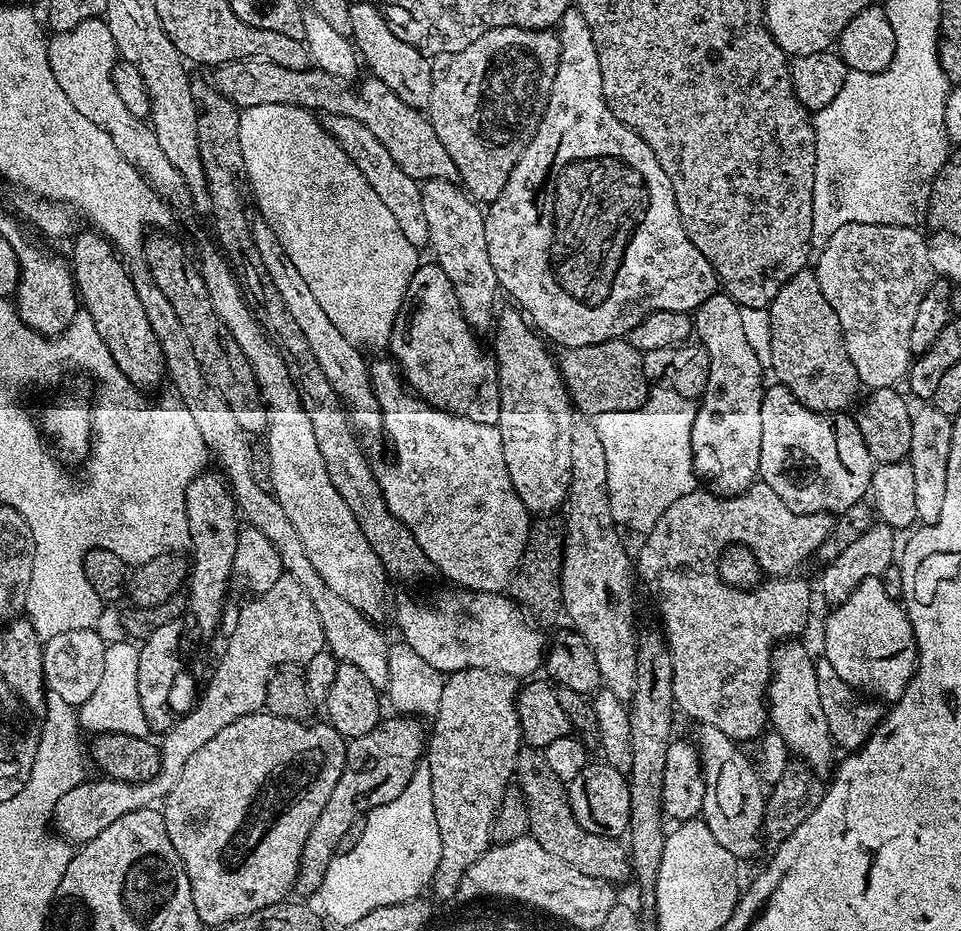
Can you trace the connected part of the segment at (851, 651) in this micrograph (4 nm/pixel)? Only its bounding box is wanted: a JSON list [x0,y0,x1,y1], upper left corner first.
[823,578,916,701]

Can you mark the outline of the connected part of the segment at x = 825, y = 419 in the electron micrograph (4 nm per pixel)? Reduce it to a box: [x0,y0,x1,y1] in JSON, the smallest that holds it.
[759,382,874,514]

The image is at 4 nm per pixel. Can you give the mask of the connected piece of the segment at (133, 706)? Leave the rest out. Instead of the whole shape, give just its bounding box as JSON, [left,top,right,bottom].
[78,638,150,737]

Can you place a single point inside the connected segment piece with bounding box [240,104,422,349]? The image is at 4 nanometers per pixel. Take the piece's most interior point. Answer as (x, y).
(297, 166)

